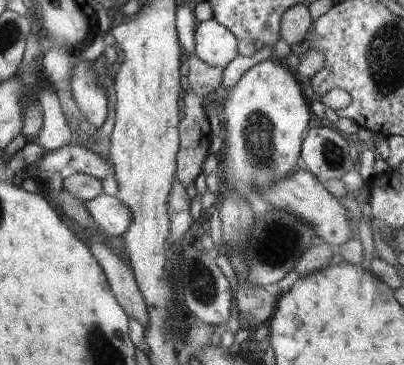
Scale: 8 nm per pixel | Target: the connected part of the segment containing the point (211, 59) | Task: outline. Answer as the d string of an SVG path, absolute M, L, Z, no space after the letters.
M217 20L198 22L194 34L195 53L205 64L225 69L239 54L238 39Z

